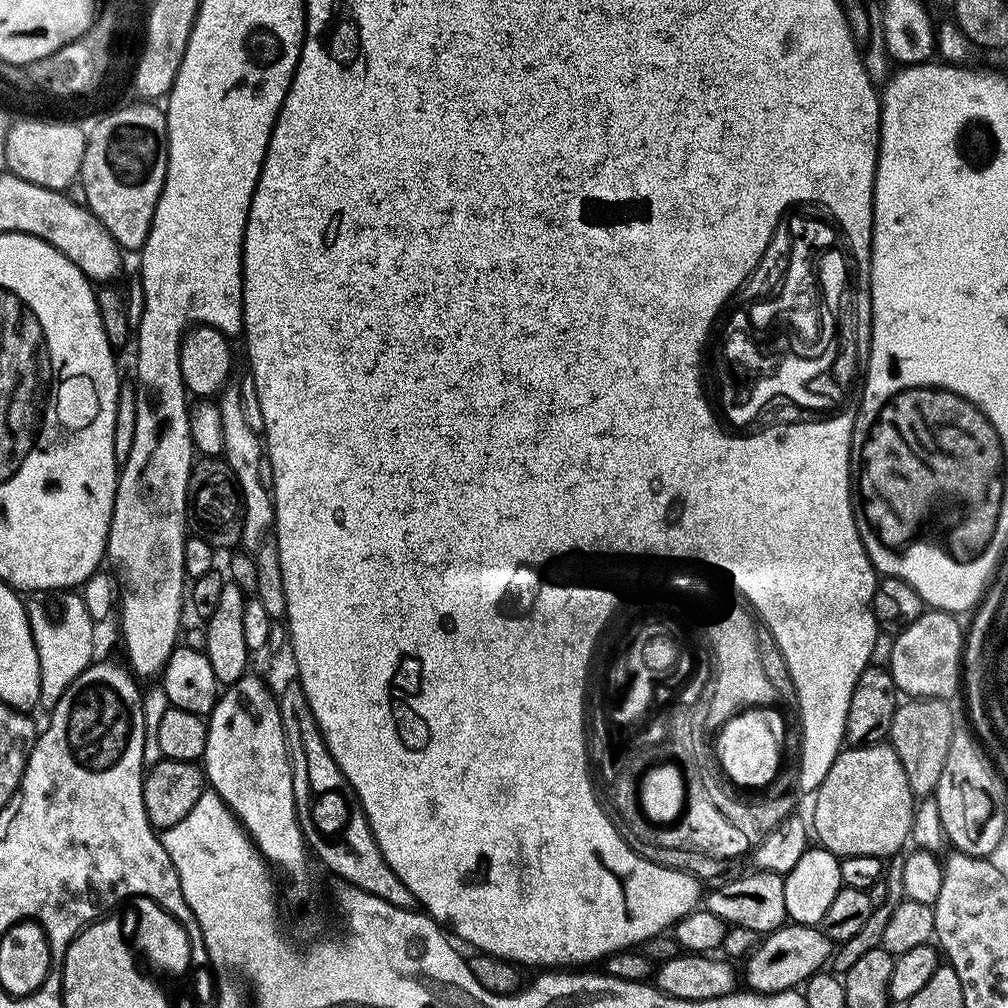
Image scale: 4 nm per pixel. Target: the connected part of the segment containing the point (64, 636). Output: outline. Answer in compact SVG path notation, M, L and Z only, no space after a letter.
M81 595L69 596L72 597L65 602L62 616L58 622L54 622L40 606L32 606L29 609L32 636L35 638L42 674L40 703L41 707L46 710L56 708L62 694L89 668L96 658L94 654L96 652L97 623L90 616Z

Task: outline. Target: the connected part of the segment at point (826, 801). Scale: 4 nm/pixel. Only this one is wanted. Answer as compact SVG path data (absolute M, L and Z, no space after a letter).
M879 743L868 747L848 748L841 751L839 758L831 767L826 782L817 791L818 808L815 816L815 837L821 847L839 856L840 859L850 857L891 858L903 853L904 847L912 839L912 824L918 805L918 797L910 790L910 782L906 778L906 770L898 758L898 754L887 743Z

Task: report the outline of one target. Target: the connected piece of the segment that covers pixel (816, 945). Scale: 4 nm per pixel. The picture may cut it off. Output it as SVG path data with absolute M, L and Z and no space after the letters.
M789 923L777 932L765 935L760 949L753 954L742 968L742 980L751 991L762 996L773 996L779 992L791 992L807 985L809 980L821 975L832 956L834 943L827 934L816 926Z

